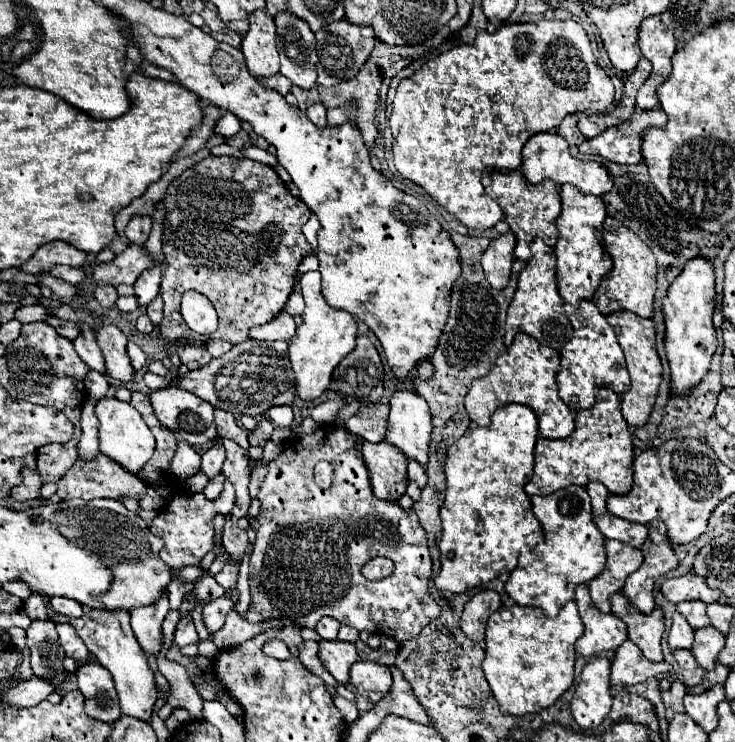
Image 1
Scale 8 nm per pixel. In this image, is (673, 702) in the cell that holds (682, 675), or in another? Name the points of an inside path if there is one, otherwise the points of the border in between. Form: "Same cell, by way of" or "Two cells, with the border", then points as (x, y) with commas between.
Two cells, with the border (662, 691), (667, 691), (668, 689), (670, 689), (672, 681), (675, 680), (678, 680), (680, 683), (683, 683), (686, 687), (688, 687)

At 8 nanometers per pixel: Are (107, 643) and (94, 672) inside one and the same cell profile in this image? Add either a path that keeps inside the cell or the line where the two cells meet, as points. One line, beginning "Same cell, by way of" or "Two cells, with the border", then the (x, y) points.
Two cells, with the border (93, 659), (99, 662), (101, 666), (107, 668), (107, 670), (111, 673), (111, 676), (114, 680), (115, 688), (117, 689), (122, 715)

